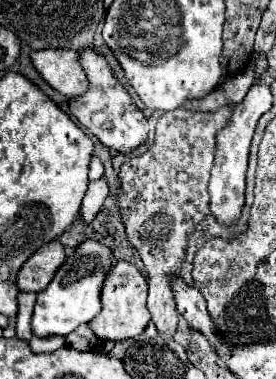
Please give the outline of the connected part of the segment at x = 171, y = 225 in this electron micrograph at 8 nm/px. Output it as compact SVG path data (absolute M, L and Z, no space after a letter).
M230 108L214 114L190 110L166 112L156 126L156 142L144 154L124 162L120 170L120 214L128 242L138 250L148 268L148 310L162 336L172 338L178 324L178 310L170 290L172 276L180 272L188 234L208 212L208 180L214 164L214 134L228 122Z

